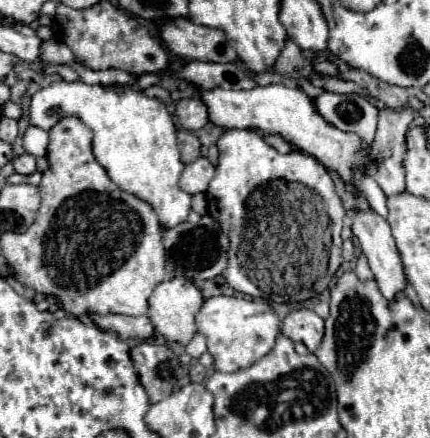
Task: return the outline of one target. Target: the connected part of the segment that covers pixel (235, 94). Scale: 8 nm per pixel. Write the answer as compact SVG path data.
M284 84L256 86L252 90L200 90L200 100L208 108L208 118L214 126L220 128L250 128L260 130L264 134L280 134L288 140L296 150L314 156L326 168L334 170L342 180L346 180L352 188L352 168L358 160L364 160L368 150L360 148L360 138L348 132L340 132L332 128L332 124L324 122L324 118L316 112L312 100L298 88L288 88Z

